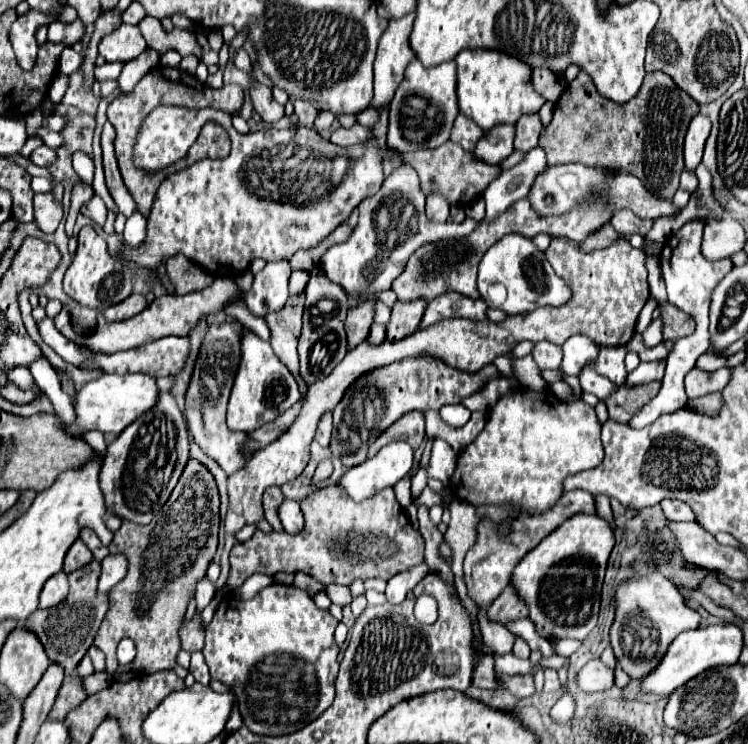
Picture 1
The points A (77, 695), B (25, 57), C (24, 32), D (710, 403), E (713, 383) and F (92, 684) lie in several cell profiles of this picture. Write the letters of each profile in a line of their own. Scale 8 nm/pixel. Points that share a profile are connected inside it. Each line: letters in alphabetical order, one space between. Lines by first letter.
A
B C
D
E
F

